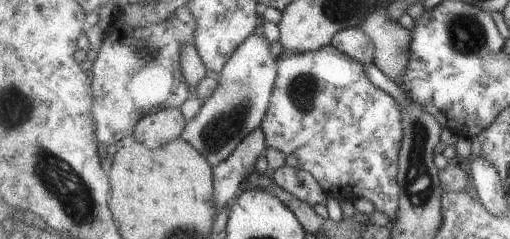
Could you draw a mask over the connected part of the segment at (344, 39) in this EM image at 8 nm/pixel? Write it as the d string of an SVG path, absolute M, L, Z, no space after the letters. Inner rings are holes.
M361 27L342 30L335 36L332 44L349 54L349 56L360 60L363 64L375 64L377 44Z

